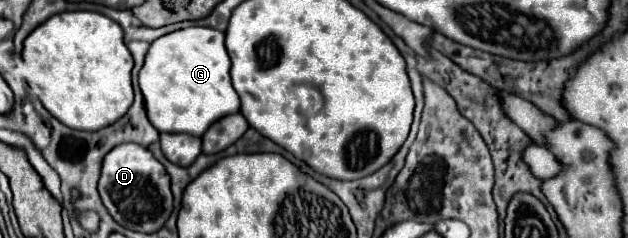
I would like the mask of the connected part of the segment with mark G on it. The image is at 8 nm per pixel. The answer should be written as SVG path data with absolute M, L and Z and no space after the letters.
M187 27L159 37L151 43L145 65L139 73L139 87L145 97L147 117L161 133L189 133L201 137L215 121L239 113L239 95L235 93L229 77L229 55L223 45L225 35L211 27Z

